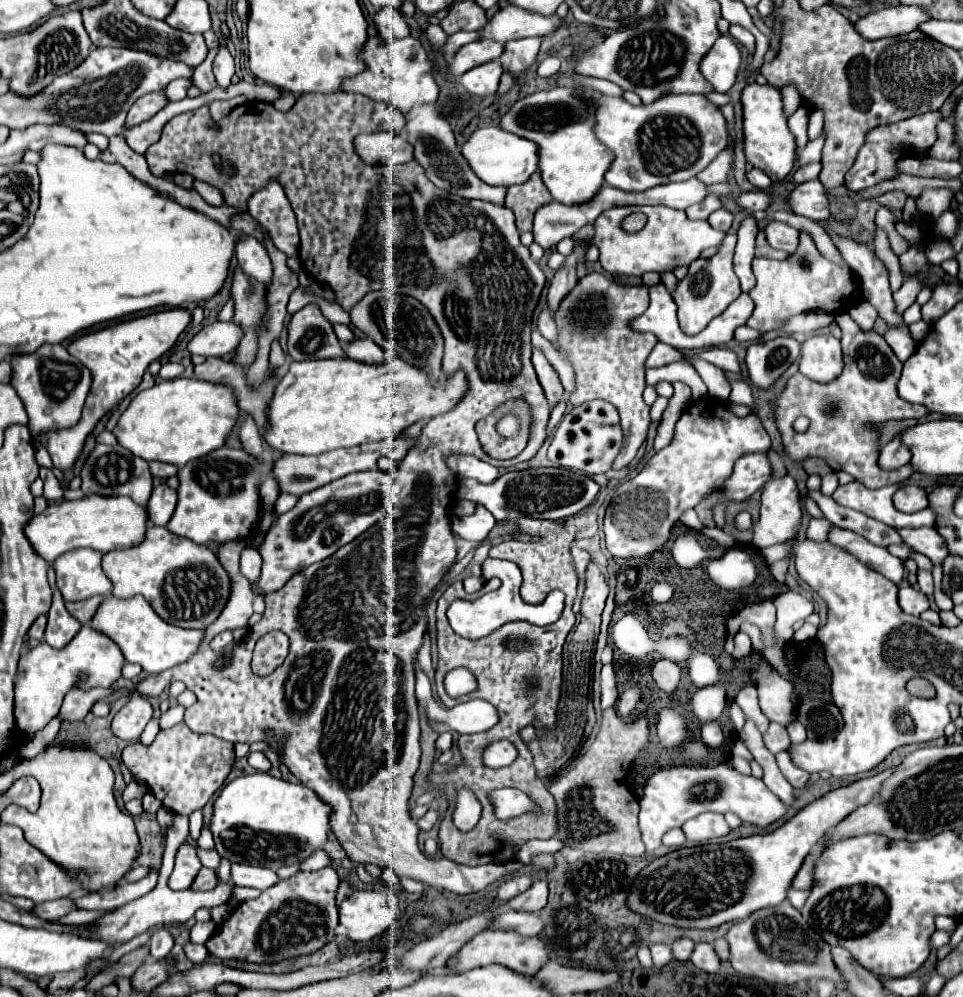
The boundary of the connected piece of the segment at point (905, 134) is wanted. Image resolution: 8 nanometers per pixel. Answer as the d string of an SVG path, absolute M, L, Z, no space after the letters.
M934 111L934 113L922 113L922 115L914 115L910 119L904 119L900 123L894 123L894 125L884 125L884 127L876 127L868 133L868 139L866 143L862 145L858 157L856 157L856 163L852 165L852 169L846 173L846 181L844 185L850 189L850 191L860 191L860 189L866 189L866 187L872 187L884 179L890 179L890 177L896 177L896 161L902 158L903 151L895 150L898 146L908 145L910 149L928 149L934 141L936 141L936 123L940 121L940 113Z

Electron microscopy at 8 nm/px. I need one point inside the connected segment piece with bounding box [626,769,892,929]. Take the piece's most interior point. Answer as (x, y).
(703, 887)

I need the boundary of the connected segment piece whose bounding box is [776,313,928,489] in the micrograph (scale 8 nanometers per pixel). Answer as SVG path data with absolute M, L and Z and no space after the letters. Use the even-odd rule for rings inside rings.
M848 313L836 315L842 329L842 351L844 351L844 371L832 383L816 383L796 373L788 379L786 389L776 401L776 425L782 433L784 449L794 461L804 461L808 457L824 459L834 471L846 471L856 481L868 489L880 489L884 485L902 483L916 469L908 463L900 469L886 471L878 465L880 455L880 431L878 425L890 419L920 419L928 413L924 405L914 405L904 401L896 393L896 383L902 373L902 363L884 341L882 335L874 331L862 331ZM798 417L808 417L810 427L804 433L796 433L792 423Z

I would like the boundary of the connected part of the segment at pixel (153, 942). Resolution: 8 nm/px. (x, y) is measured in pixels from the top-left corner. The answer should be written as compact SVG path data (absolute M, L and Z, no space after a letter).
M156 929L150 937L150 957L152 959L164 959L170 955L174 947L174 937L166 929Z

